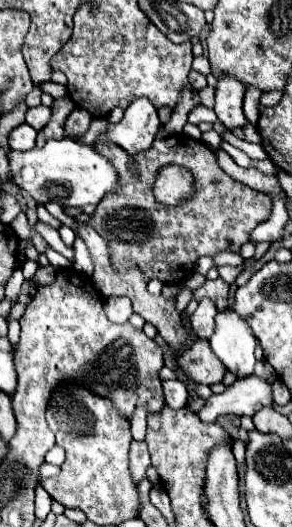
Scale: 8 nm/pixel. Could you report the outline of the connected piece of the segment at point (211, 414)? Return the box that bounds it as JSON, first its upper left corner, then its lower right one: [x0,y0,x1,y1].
[199,375,273,423]

